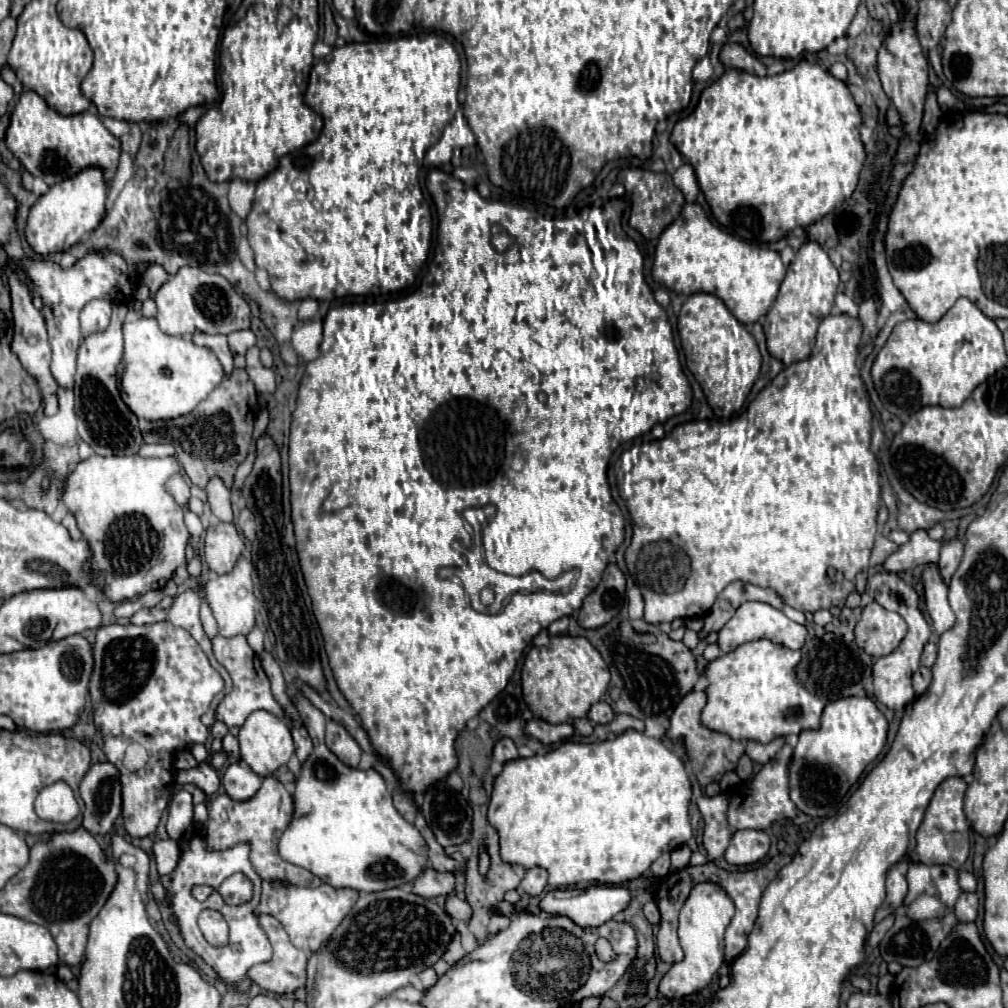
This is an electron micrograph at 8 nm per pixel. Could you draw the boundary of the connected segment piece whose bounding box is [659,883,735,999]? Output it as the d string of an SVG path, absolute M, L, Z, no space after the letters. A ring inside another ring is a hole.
M699 883L691 889L691 895L687 897L679 917L679 941L685 951L685 961L675 963L661 979L659 993L663 997L681 999L709 985L711 977L717 973L717 969L723 963L723 947L725 947L723 935L731 923L733 913L735 913L735 907L731 899L715 883Z

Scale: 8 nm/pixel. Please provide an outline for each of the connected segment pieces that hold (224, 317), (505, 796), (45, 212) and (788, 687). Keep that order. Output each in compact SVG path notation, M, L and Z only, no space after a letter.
M181 267L161 289L155 293L157 305L157 323L167 335L193 335L195 331L203 333L221 333L229 335L233 331L249 329L249 305L237 295L233 285L221 277L201 271L199 267Z
M625 731L617 735L615 739L607 739L601 743L563 743L561 747L549 751L547 755L535 755L529 759L519 757L519 759L513 759L511 763L505 763L501 775L495 779L495 785L493 785L487 821L497 829L499 855L503 855L503 861L509 865L521 865L525 869L543 867L549 873L551 887L573 885L579 881L621 885L625 881L641 877L661 853L673 851L675 847L681 847L691 839L691 825L689 825L689 813L687 813L689 801L691 801L691 783L689 783L689 775L683 761L671 749L667 749L661 741L653 737L645 737L643 733L637 733L637 731Z
M87 167L79 171L79 175L65 179L61 183L55 183L45 195L39 197L39 201L31 207L25 237L29 245L39 255L49 255L63 251L81 239L85 239L85 233L91 233L105 215L105 201L107 201L107 181L103 179L101 167Z
M767 639L759 641L749 641L739 645L737 649L709 661L705 667L705 677L709 681L705 693L707 693L707 705L701 711L701 723L707 729L725 733L733 739L751 739L759 743L769 743L775 737L785 737L785 735L799 735L803 729L817 729L821 711L827 705L825 699L819 699L817 695L809 693L803 685L799 685L795 667L799 665L801 651L791 651L783 645L771 643Z

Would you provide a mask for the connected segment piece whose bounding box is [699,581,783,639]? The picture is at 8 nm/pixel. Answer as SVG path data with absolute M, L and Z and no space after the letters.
M735 581L719 593L711 611L705 615L705 619L703 619L705 625L699 631L699 639L707 637L713 631L719 631L729 621L729 617L737 611L737 607L745 601L761 601L761 603L767 603L777 609L783 607L783 601L771 589L761 589L755 585L743 583L743 581Z

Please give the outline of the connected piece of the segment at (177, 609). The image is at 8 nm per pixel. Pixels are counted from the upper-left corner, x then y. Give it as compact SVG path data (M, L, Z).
M185 591L185 593L177 595L173 605L169 607L167 619L175 627L181 627L181 629L185 629L185 631L189 631L193 635L193 639L199 643L199 647L209 657L211 665L223 675L227 687L225 687L225 691L221 695L225 695L231 689L231 679L229 679L229 673L225 671L225 667L215 659L215 655L211 651L211 639L203 631L203 625L201 625L201 619L199 619L199 595L197 595L197 591Z

